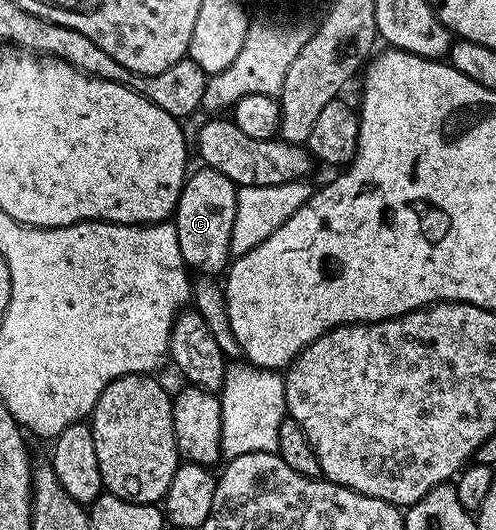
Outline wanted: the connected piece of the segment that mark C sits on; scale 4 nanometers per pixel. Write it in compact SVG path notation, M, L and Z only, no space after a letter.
M199 167L183 182L173 224L181 247L183 264L199 275L219 275L232 260L230 232L237 216L238 188L221 171Z

